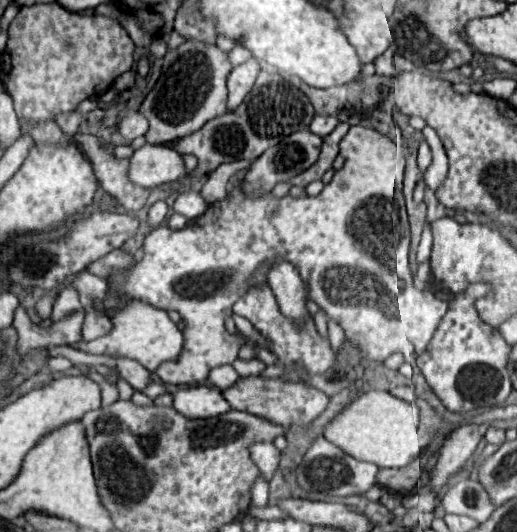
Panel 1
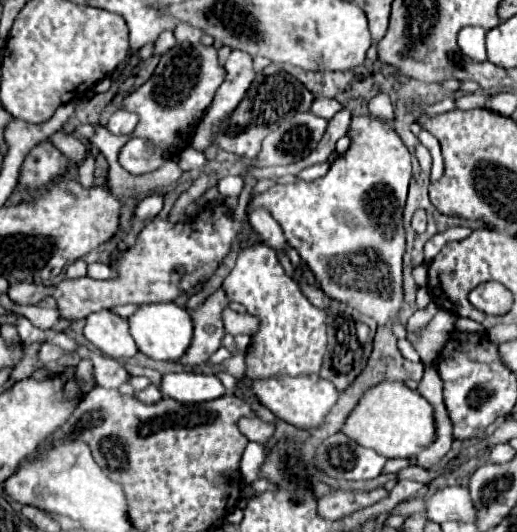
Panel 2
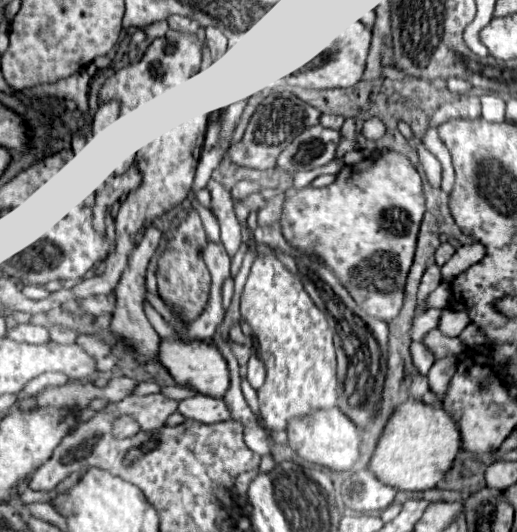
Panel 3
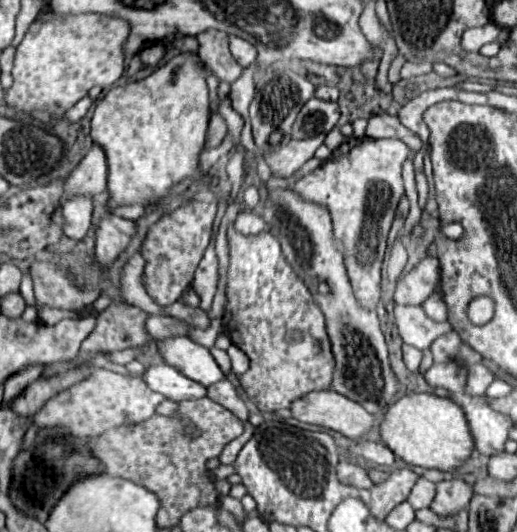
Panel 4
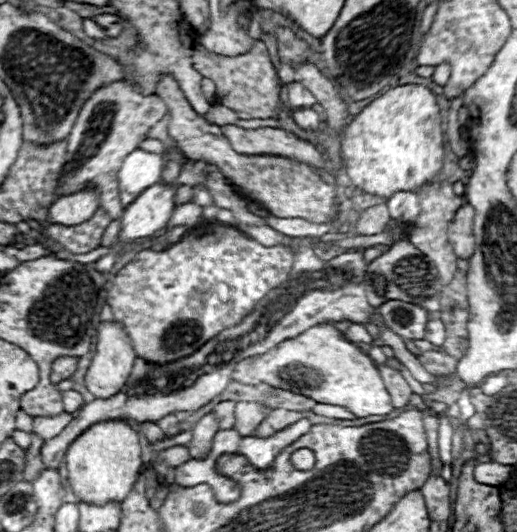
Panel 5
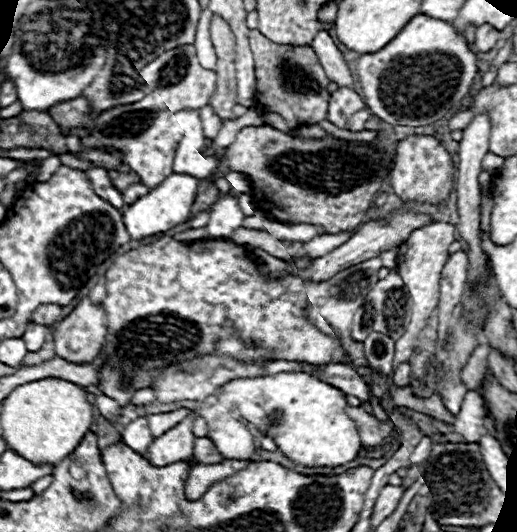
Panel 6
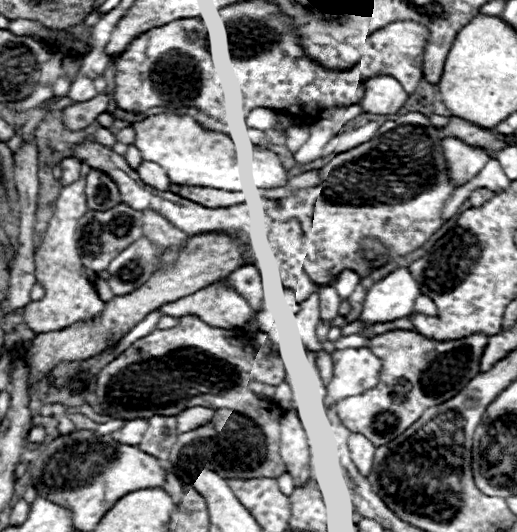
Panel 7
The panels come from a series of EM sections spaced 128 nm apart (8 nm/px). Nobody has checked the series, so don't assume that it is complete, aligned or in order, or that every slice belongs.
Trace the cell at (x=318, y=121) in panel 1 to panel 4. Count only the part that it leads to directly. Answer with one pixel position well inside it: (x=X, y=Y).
(x=328, y=94)

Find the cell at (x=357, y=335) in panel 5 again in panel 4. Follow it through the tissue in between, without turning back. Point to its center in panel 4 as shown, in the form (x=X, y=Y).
(x=334, y=138)

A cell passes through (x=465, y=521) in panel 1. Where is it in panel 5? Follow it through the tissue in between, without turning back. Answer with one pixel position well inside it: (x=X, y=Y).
(x=318, y=293)

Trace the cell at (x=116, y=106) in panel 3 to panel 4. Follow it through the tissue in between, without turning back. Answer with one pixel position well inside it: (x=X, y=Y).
(x=88, y=180)

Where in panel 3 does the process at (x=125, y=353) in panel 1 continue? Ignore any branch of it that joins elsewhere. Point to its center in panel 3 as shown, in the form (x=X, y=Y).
(x=196, y=365)

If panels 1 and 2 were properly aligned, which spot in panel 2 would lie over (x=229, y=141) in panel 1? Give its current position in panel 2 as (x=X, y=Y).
(x=228, y=129)

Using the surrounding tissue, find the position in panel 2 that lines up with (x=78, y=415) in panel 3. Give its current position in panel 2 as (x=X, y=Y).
(x=64, y=401)

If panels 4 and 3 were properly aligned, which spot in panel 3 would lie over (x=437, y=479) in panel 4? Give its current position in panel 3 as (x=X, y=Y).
(x=436, y=498)

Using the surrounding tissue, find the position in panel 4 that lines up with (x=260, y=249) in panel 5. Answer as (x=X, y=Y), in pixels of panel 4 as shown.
(x=247, y=272)

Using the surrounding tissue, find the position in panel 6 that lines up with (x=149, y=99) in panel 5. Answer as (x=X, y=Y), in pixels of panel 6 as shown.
(x=212, y=66)

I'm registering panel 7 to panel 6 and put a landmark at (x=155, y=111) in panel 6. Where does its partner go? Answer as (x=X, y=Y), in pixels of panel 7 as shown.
(x=412, y=399)

